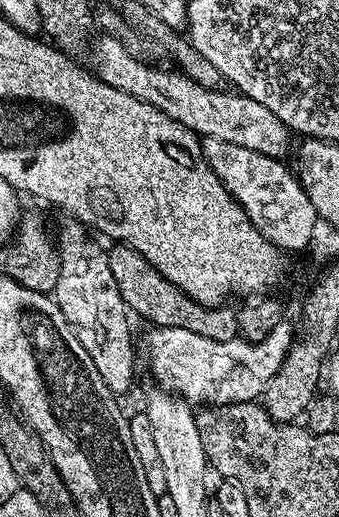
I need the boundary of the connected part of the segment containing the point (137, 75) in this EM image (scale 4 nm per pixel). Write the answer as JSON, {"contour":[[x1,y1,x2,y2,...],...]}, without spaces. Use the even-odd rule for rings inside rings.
{"contour":[[102,36,99,40,97,37,92,44,93,54,92,72,98,79,108,86,116,86,116,90,124,90,124,94,132,94,132,98,140,98,140,102,156,106,156,110,168,114,168,118,176,118,176,122,188,126,188,130,197,132,199,137,232,142,265,156,285,157,292,133,268,106,260,106,260,102,234,90,222,92,218,88,205,88,176,70,165,72,162,68,153,68,133,56,114,36]]}

